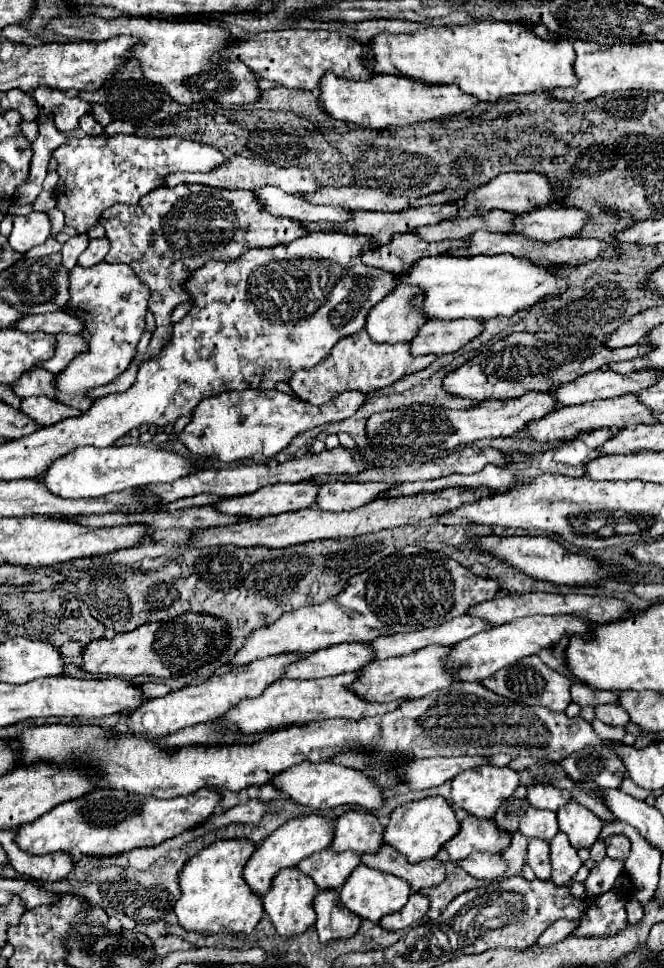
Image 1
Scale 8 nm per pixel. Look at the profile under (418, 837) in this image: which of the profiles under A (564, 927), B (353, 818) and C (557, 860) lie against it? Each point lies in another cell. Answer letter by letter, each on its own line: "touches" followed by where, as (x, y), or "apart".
A: apart
B: touches (383, 836)
C: apart

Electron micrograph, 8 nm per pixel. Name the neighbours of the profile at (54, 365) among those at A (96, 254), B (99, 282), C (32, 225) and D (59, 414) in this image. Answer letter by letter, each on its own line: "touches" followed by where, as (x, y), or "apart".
A: apart
B: touches (77, 355)
C: apart
D: apart

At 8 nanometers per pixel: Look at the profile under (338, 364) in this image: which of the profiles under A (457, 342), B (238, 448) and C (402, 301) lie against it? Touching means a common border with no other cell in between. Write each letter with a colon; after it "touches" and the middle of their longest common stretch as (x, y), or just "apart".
A: touches (421, 355)
B: touches (332, 399)
C: touches (384, 342)

